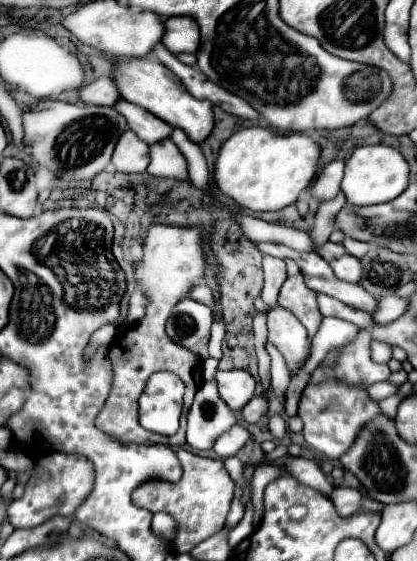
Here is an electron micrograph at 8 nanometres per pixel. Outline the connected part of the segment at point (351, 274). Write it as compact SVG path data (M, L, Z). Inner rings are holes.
M343 256L343 258L333 260L329 264L331 264L331 268L333 268L333 272L335 272L337 278L341 278L345 282L351 282L351 284L359 284L361 282L361 274L363 272L361 272L361 264L359 264L357 258Z

